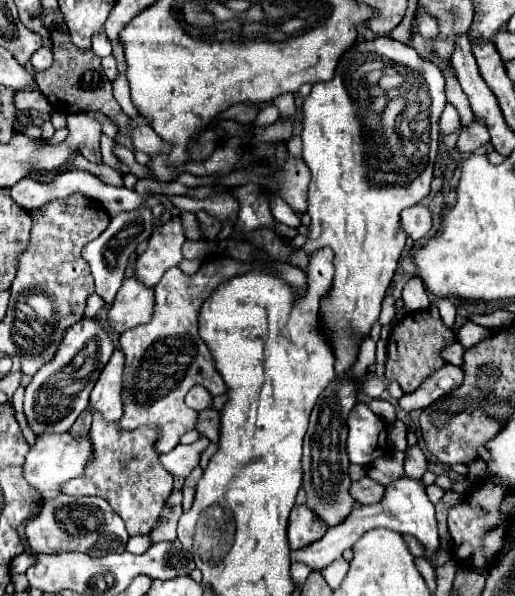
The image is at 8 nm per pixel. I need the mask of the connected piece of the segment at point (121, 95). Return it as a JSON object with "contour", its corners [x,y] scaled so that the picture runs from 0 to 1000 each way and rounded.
{"contour":[[[231,124],[217,143],[219,159],[239,188],[254,200],[262,200],[268,195],[268,188],[254,169],[250,139],[245,129],[239,124]]]}

